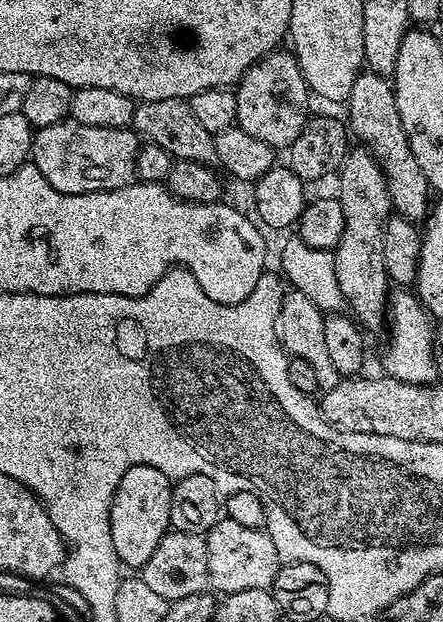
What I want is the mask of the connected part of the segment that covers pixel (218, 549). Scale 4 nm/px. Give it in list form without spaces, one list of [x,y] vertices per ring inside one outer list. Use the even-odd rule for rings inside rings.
[[[221,519],[207,533],[206,540],[208,583],[217,594],[227,595],[251,589],[268,589],[280,570],[278,551],[274,551],[274,539],[270,539],[270,535],[264,529],[242,527],[242,523]]]

